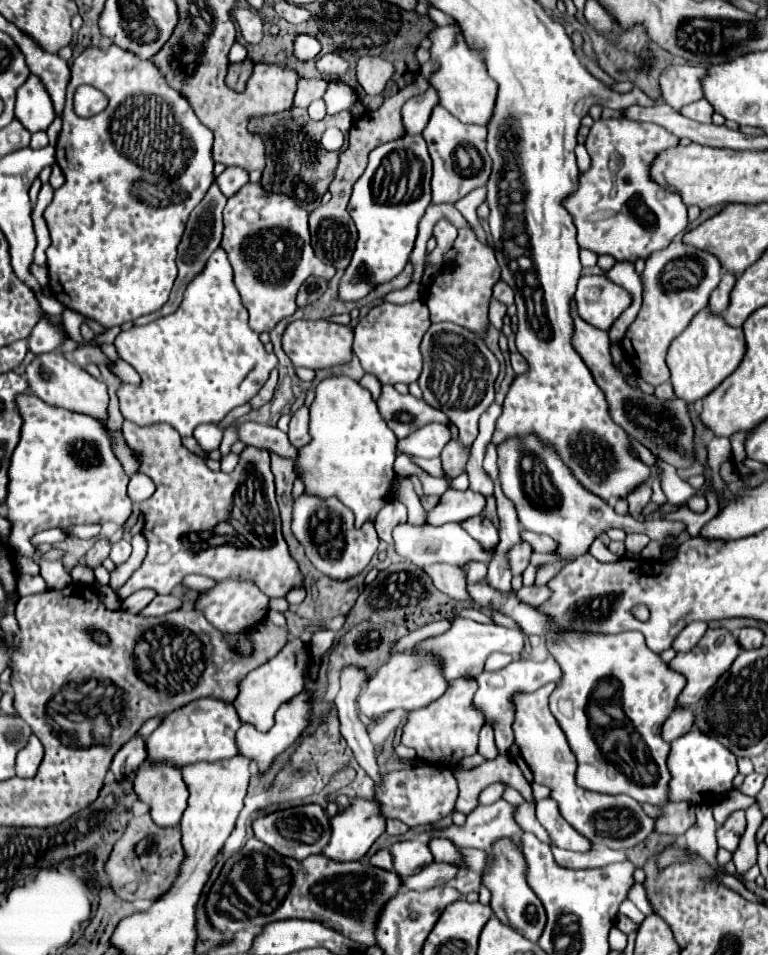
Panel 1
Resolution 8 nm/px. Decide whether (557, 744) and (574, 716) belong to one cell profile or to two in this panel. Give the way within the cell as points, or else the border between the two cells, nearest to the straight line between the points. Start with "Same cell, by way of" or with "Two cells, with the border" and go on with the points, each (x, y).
Two cells, with the border (558, 684), (556, 691), (550, 696), (549, 707), (560, 728), (563, 728), (572, 752), (576, 755), (576, 782), (582, 788), (587, 788), (588, 790)

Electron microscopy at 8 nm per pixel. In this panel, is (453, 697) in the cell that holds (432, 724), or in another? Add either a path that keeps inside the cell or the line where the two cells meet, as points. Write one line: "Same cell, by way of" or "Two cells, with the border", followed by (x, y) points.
Same cell, by way of (448, 714)

